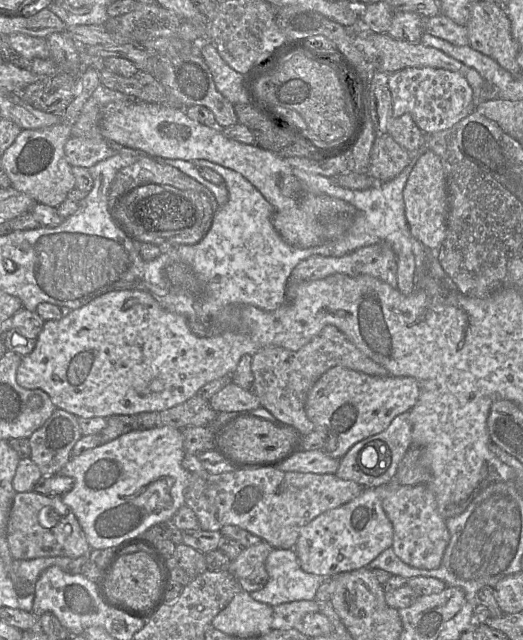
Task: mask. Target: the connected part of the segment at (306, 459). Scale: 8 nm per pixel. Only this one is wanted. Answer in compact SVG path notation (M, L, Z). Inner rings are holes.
M301 450L277 467L286 472L336 474L339 466L340 460L330 457L323 450Z

